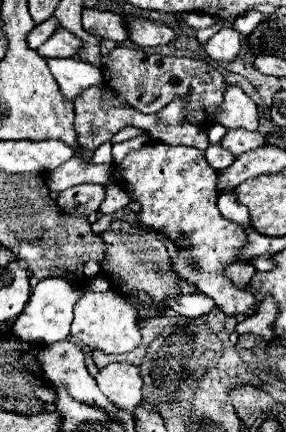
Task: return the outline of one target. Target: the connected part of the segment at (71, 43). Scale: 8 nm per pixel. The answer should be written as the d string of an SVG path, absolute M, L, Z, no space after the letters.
M58 27L54 31L54 35L38 49L38 53L42 57L74 57L80 49L80 39L76 39L72 33L68 33L66 29Z

